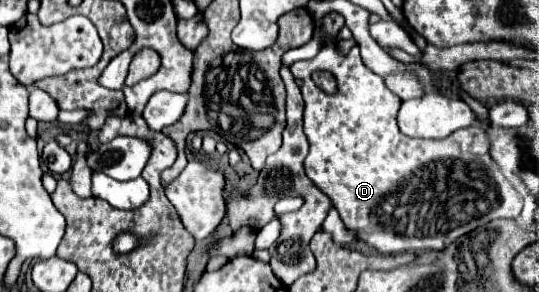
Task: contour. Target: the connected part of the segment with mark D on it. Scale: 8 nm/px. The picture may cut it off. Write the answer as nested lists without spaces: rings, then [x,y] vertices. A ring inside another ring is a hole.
[[[329,44],[315,58],[295,62],[291,72],[295,78],[303,80],[303,130],[311,146],[305,158],[305,174],[313,186],[329,196],[345,228],[353,230],[359,242],[365,242],[383,254],[443,250],[459,236],[469,234],[491,220],[519,216],[523,198],[491,160],[487,134],[479,126],[469,126],[443,140],[419,140],[405,136],[397,126],[401,100],[387,90],[381,76],[361,62],[357,46],[353,46],[347,56],[339,56],[335,44]],[[315,70],[335,76],[335,94],[327,94],[315,86],[311,78]]]

